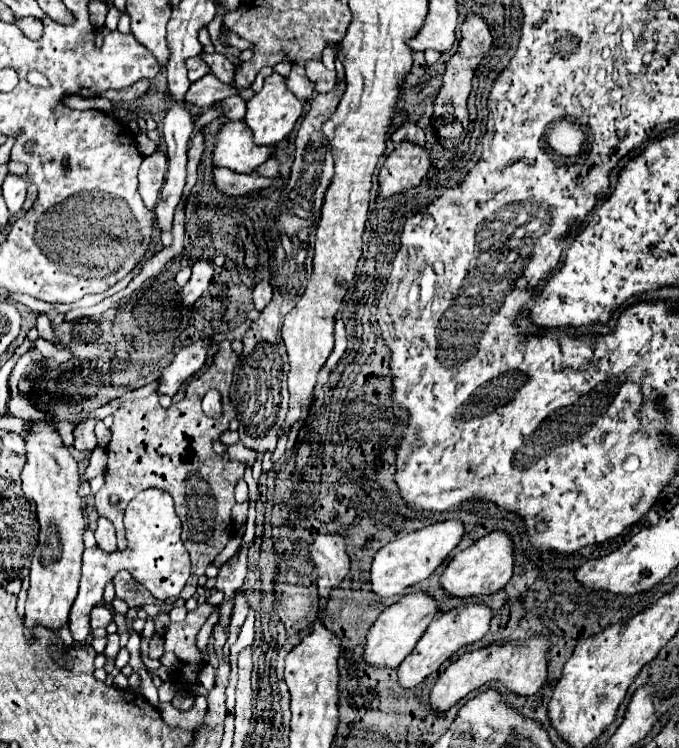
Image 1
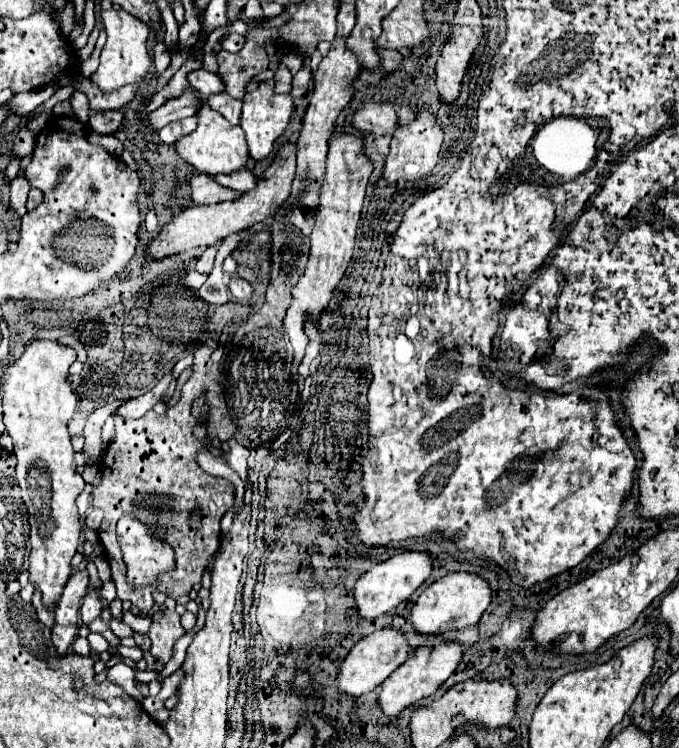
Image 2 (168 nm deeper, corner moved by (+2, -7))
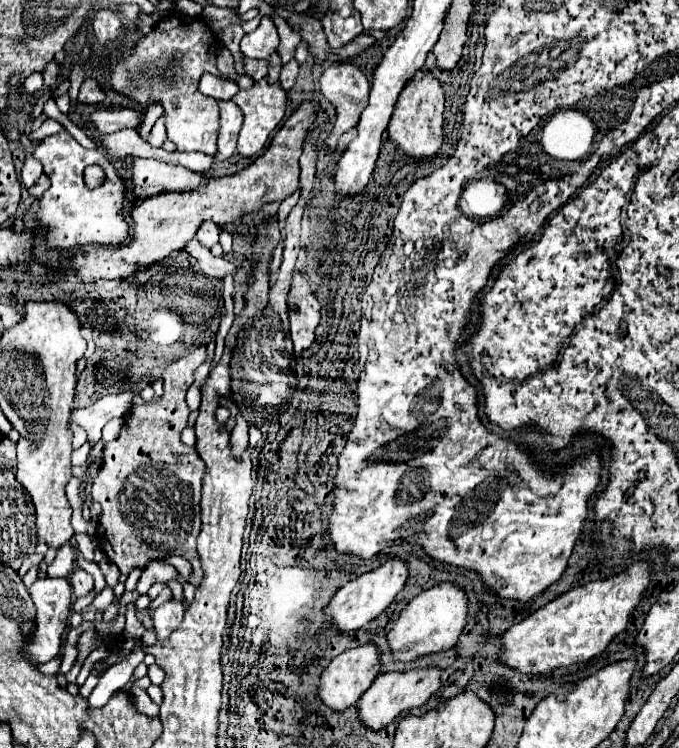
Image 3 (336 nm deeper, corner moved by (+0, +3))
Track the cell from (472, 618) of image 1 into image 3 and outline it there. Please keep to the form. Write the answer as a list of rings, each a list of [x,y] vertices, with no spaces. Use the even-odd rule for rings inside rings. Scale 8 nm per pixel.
[[[437,665],[425,667],[425,669],[381,673],[357,703],[359,719],[365,723],[365,727],[369,727],[373,731],[387,727],[399,715],[411,711],[413,707],[421,707],[423,703],[427,703],[427,699],[441,687],[441,675],[443,675],[443,669]]]

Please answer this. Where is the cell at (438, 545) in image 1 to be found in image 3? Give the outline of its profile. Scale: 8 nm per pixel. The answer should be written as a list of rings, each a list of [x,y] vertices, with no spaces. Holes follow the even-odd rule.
[[[391,557],[383,565],[379,565],[377,569],[367,571],[367,573],[355,577],[353,581],[349,581],[345,587],[341,587],[335,593],[335,597],[331,599],[331,603],[325,607],[325,613],[339,627],[341,633],[355,631],[355,629],[367,625],[379,613],[383,613],[389,607],[389,603],[393,603],[397,593],[405,587],[407,579],[409,579],[407,563],[401,557]]]

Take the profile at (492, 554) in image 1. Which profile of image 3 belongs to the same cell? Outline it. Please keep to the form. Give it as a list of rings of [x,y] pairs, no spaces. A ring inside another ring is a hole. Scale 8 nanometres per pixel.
[[[439,583],[425,591],[421,591],[417,597],[413,597],[405,609],[401,611],[395,627],[387,633],[387,641],[399,661],[413,661],[419,655],[447,651],[457,645],[457,639],[461,631],[465,629],[469,619],[469,599],[461,585],[457,583]]]

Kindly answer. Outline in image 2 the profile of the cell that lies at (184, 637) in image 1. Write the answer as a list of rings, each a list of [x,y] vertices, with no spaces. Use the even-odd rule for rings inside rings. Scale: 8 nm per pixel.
[[[163,609],[161,619],[151,619],[151,627],[147,631],[147,637],[151,639],[151,653],[155,659],[169,661],[175,641],[185,633],[185,629],[179,623],[179,615],[175,611]]]

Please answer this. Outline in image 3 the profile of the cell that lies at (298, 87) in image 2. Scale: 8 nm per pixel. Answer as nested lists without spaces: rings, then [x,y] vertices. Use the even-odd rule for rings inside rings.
[[[291,59],[287,65],[283,65],[281,79],[279,79],[281,87],[289,91],[295,85],[295,81],[297,81],[297,73],[299,73],[299,61],[297,59]]]

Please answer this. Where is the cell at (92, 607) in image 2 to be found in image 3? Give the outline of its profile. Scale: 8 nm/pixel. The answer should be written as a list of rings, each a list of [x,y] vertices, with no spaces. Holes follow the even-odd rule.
[[[75,569],[69,577],[69,583],[73,587],[75,597],[85,597],[87,593],[93,591],[93,577],[89,573],[85,573],[83,569]]]

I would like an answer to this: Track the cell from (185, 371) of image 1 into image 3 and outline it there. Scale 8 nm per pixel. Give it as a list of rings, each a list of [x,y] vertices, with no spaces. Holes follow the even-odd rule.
[[[123,391],[123,393],[113,393],[105,395],[103,399],[97,399],[93,405],[85,409],[73,409],[71,411],[71,423],[81,425],[87,431],[88,439],[91,443],[97,443],[101,437],[101,429],[107,421],[113,417],[123,417],[127,409],[131,409],[135,391]]]

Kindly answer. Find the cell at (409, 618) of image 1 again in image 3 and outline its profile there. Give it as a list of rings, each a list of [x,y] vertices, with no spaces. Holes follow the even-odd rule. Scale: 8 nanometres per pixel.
[[[365,643],[365,645],[347,649],[345,653],[337,655],[325,667],[325,671],[321,675],[321,687],[319,687],[321,701],[327,707],[331,707],[333,711],[343,711],[343,709],[355,705],[361,699],[361,695],[371,687],[373,679],[379,675],[379,669],[381,669],[379,657],[381,657],[381,649],[375,643]]]

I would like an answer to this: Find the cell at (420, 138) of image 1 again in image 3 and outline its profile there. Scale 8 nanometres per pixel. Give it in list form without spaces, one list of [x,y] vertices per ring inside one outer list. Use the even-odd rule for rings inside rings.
[[[351,63],[331,65],[319,79],[321,93],[335,105],[337,121],[333,133],[325,141],[327,149],[337,145],[337,139],[357,127],[361,111],[367,107],[367,97],[371,91],[369,79]]]

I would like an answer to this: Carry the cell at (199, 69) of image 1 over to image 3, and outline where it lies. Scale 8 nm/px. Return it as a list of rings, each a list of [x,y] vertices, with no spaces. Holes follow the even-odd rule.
[[[203,73],[201,81],[199,81],[199,91],[209,97],[215,97],[215,99],[231,99],[239,91],[239,87],[233,81],[223,79],[219,75]]]

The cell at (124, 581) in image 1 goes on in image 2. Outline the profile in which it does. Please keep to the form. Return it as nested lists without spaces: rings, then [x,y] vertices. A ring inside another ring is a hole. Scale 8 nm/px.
[[[213,339],[197,347],[191,363],[193,373],[183,385],[181,399],[163,415],[149,411],[141,419],[115,417],[117,435],[101,459],[101,483],[93,489],[93,507],[103,509],[105,517],[97,535],[111,565],[111,579],[117,585],[117,597],[129,599],[137,607],[143,607],[143,601],[127,583],[127,567],[115,537],[117,521],[123,515],[135,515],[143,521],[143,525],[159,533],[159,539],[163,539],[175,551],[175,581],[181,581],[179,575],[183,575],[183,595],[187,595],[187,589],[191,589],[187,575],[207,569],[207,559],[213,555],[213,551],[217,551],[221,535],[219,521],[225,513],[225,507],[235,501],[233,485],[227,479],[207,475],[195,461],[197,451],[207,449],[205,443],[193,437],[193,427],[201,423],[199,419],[191,417],[191,401],[195,397],[205,393],[211,403],[209,419],[205,421],[209,441],[213,437],[229,441],[235,433],[235,425],[231,423],[227,405],[223,401],[221,367],[219,363],[211,361],[211,353],[215,349],[217,341]]]

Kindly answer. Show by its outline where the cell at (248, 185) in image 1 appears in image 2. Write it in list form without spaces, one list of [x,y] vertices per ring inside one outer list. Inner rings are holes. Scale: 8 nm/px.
[[[193,175],[189,179],[189,187],[191,187],[191,201],[195,205],[209,205],[209,203],[221,203],[221,201],[229,201],[239,197],[241,193],[237,191],[229,191],[227,187],[221,187],[217,183],[213,183],[213,179],[209,175]]]

